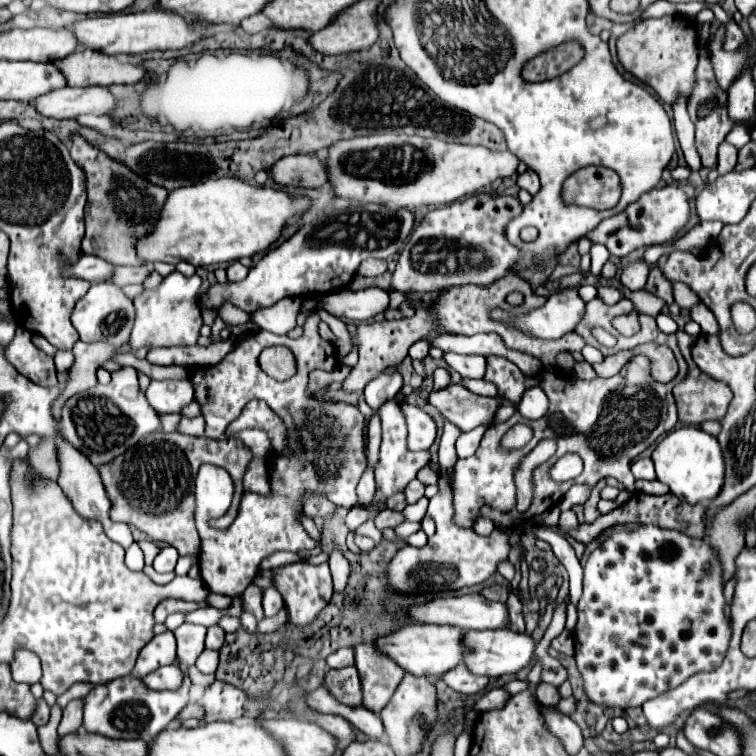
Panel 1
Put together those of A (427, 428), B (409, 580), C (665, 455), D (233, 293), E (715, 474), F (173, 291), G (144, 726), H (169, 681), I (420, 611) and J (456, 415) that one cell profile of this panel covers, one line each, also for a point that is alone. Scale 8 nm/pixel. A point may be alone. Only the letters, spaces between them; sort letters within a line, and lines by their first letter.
A
B
C E
D
F
G
H
I
J

